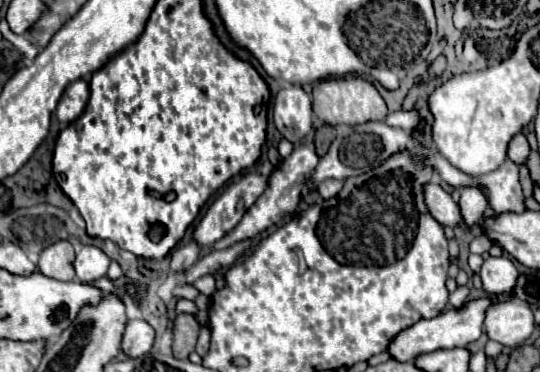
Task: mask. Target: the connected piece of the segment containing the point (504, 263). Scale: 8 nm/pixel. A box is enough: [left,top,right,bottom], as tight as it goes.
[480,256,518,294]

